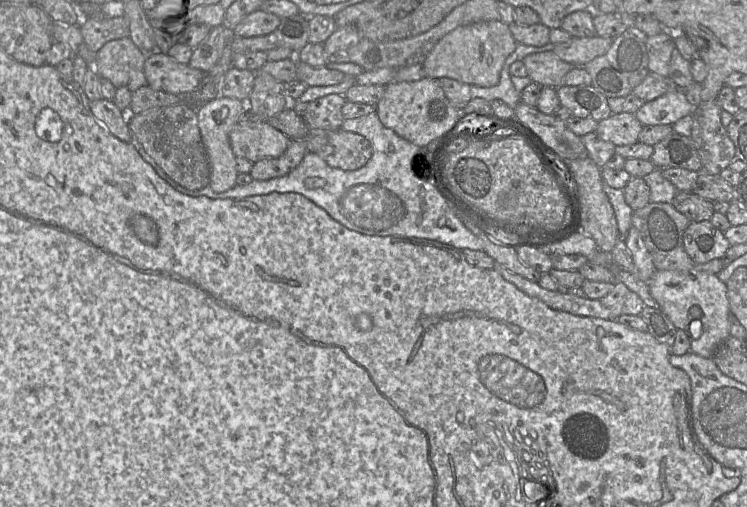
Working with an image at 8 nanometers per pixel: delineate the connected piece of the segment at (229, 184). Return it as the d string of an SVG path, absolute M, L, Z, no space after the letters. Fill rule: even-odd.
M217 97L197 109L198 125L201 132L210 166L210 188L217 192L225 192L236 186L239 172L236 169L236 156L234 155L229 134L238 123L238 117L247 107L247 102L234 98Z

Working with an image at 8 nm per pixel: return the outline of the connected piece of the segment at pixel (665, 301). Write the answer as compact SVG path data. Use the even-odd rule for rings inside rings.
M657 270L647 284L659 309L688 336L690 351L704 358L712 358L717 348L730 336L726 284L716 274L695 270Z

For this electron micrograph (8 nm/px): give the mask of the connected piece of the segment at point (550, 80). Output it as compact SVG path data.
M552 51L529 54L522 62L532 82L556 89L563 85L565 75L573 68Z

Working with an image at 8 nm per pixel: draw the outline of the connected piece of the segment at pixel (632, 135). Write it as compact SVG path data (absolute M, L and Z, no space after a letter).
M622 112L611 114L607 119L598 122L597 135L615 146L631 145L639 142L643 125L635 114Z

